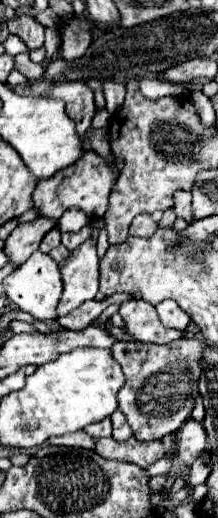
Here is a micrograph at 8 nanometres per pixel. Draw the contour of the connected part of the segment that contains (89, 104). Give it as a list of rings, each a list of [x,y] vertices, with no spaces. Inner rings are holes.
[[[61,82],[51,88],[49,98],[65,102],[65,112],[75,122],[77,134],[85,136],[95,116],[95,102],[89,86],[85,82]]]

